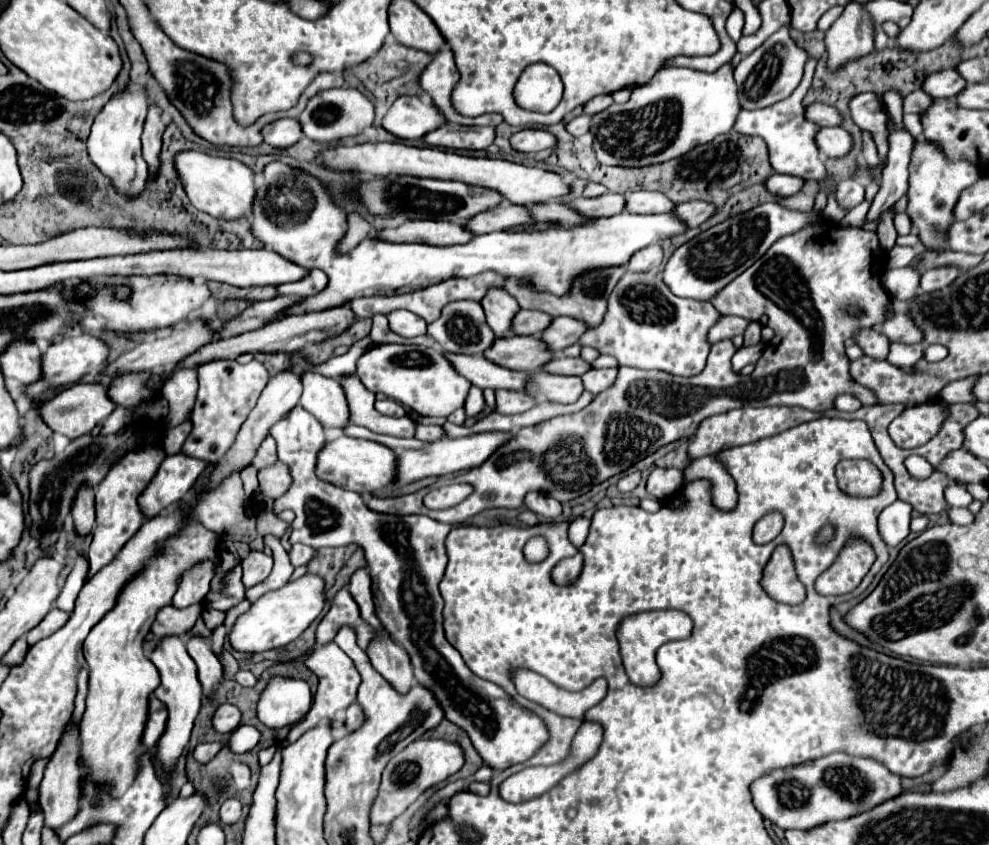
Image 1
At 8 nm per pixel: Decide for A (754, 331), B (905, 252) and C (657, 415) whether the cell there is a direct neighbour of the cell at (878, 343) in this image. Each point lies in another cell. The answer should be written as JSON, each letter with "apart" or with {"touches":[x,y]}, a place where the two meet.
{"A":"apart","B":"apart","C":{"touches":[864,328]}}

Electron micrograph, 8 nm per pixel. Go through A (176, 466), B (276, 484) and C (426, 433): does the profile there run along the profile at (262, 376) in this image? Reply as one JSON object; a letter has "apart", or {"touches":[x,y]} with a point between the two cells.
{"A":{"touches":[194,456]},"B":"apart","C":"apart"}

